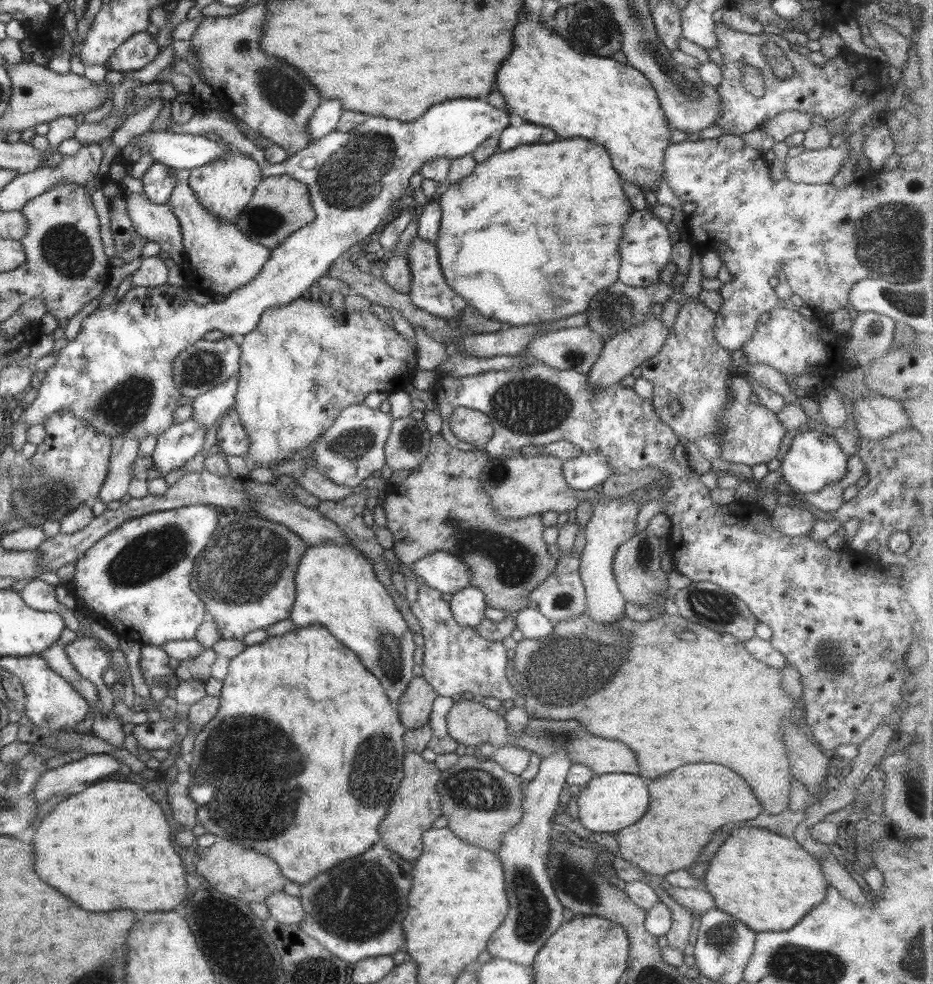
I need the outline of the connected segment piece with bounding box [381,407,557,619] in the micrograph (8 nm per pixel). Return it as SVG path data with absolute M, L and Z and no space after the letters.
M457 407L451 413L449 418L449 426L451 433L461 442L468 443L473 445L475 449L473 451L463 451L457 450L457 448L450 446L439 433L432 435L430 439L430 446L427 453L427 456L423 461L415 469L410 469L409 475L400 483L400 485L387 485L384 489L384 497L381 502L381 506L385 513L386 518L386 529L393 534L393 554L397 558L398 562L403 564L403 566L410 566L416 560L419 560L420 557L431 554L435 551L443 551L451 553L451 555L459 557L461 561L463 561L467 566L469 566L469 575L470 582L469 586L473 586L478 588L483 596L485 597L485 604L489 608L496 608L497 610L501 610L505 617L514 618L515 614L519 612L519 610L523 610L523 608L527 608L527 598L529 592L533 590L533 588L542 584L551 572L553 572L553 568L555 568L555 564L557 559L553 556L549 555L547 552L547 545L543 539L541 539L542 532L542 523L541 523L541 514L525 516L523 518L505 518L505 516L501 516L501 514L497 513L497 510L493 509L491 506L491 500L489 500L489 496L487 496L487 492L483 490L483 486L481 486L480 474L481 469L483 469L483 465L487 463L487 459L489 459L489 454L486 452L486 445L493 438L493 429L488 416L485 416L482 412L471 410L470 408Z

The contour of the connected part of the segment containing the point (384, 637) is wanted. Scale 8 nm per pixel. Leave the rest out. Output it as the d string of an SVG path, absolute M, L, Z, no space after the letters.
M315 544L308 546L299 556L299 562L294 574L295 600L291 604L289 620L295 627L321 625L331 633L343 646L357 654L361 664L371 672L384 688L385 696L393 704L397 703L407 683L413 674L413 650L411 629L407 626L401 612L395 608L391 594L383 587L374 576L372 563L351 544Z

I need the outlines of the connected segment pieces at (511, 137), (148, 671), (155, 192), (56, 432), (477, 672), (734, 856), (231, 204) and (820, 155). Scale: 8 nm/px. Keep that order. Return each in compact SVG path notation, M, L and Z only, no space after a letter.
M522 123L519 126L507 125L499 132L497 151L505 152L515 146L527 144L547 144L557 140L555 132L543 126Z
M140 645L139 671L144 682L151 687L163 685L167 687L167 696L177 693L179 680L174 671L169 668L168 656L161 647L155 645Z
M152 163L141 178L142 192L151 203L162 205L168 202L170 192L175 186L171 169L161 163Z
M69 411L51 413L43 425L45 439L36 446L35 454L26 459L31 463L31 470L10 494L14 514L12 518L23 519L24 526L39 527L48 518L61 522L71 509L87 501L91 495L97 498L107 478L110 438L96 432L89 423L75 418Z
M404 576L405 580L405 600L408 602L411 614L419 621L421 635L423 636L423 657L422 657L422 677L427 684L439 696L461 696L463 692L470 692L473 695L481 695L484 698L491 697L497 700L513 700L518 690L509 678L510 653L505 651L506 646L502 641L489 641L479 635L476 628L460 627L459 623L453 619L449 605L441 599L441 593L427 587L419 580L413 581L409 576Z
M761 827L733 830L729 838L719 846L715 856L709 860L703 883L704 890L713 897L715 908L739 920L755 934L794 928L813 906L823 900L828 887L819 861L809 856L803 848L799 848L799 844L795 844L791 838L771 834L768 829L761 830Z
M232 152L225 158L211 160L203 166L190 169L187 182L193 194L197 196L197 202L207 212L211 212L219 220L234 223L245 208L245 204L251 200L251 195L254 194L255 187L260 184L262 178L261 170L253 158L241 152Z
M844 145L819 150L803 150L794 157L786 156L784 178L794 183L825 184L835 176L845 160L854 158L847 154Z

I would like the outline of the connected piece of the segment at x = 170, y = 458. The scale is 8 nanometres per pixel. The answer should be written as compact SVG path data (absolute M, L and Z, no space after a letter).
M193 416L181 423L171 423L169 427L156 438L156 446L151 454L153 467L160 472L159 477L171 470L183 468L185 462L193 458L202 448L205 436L201 423Z

